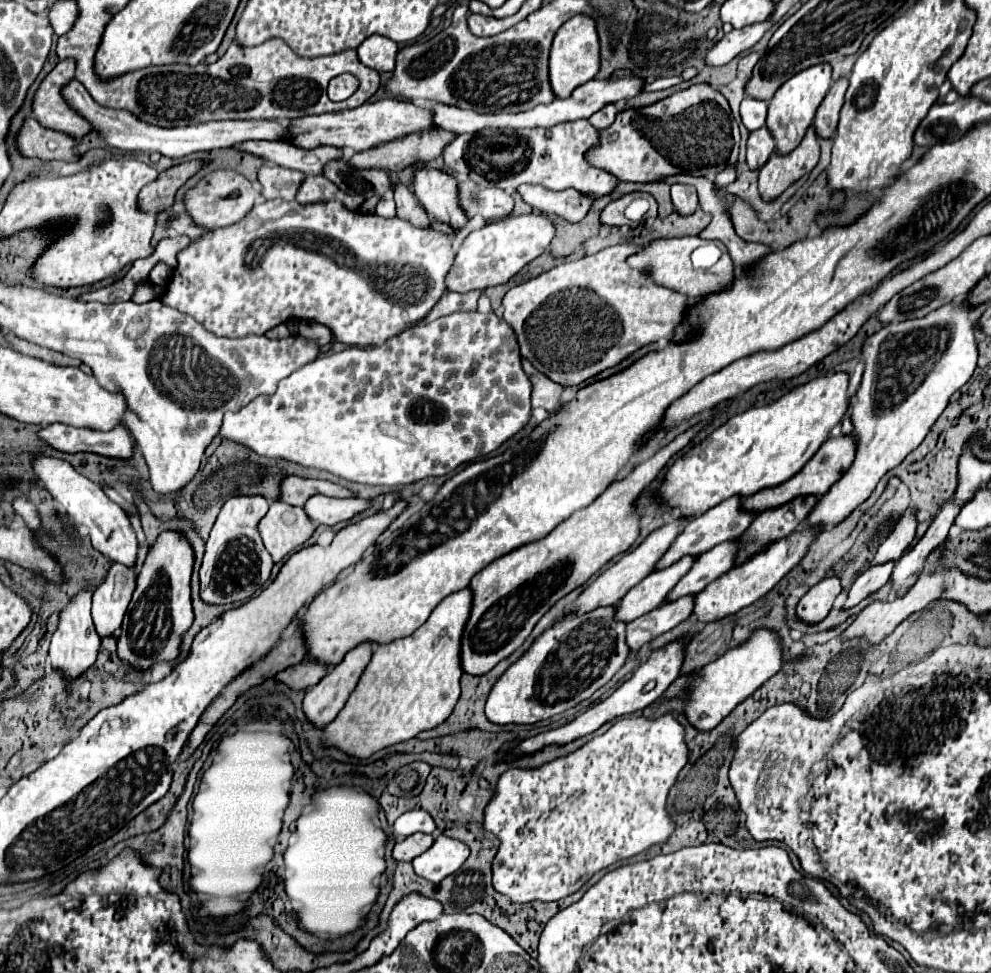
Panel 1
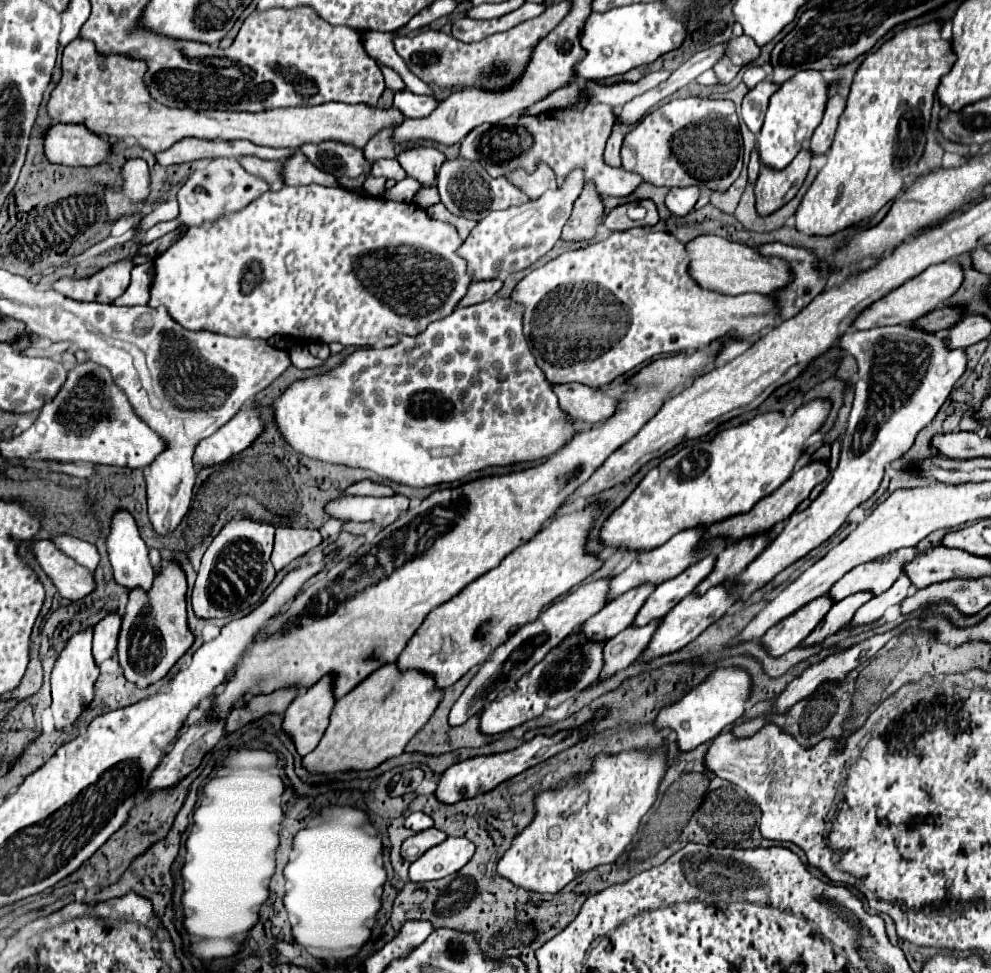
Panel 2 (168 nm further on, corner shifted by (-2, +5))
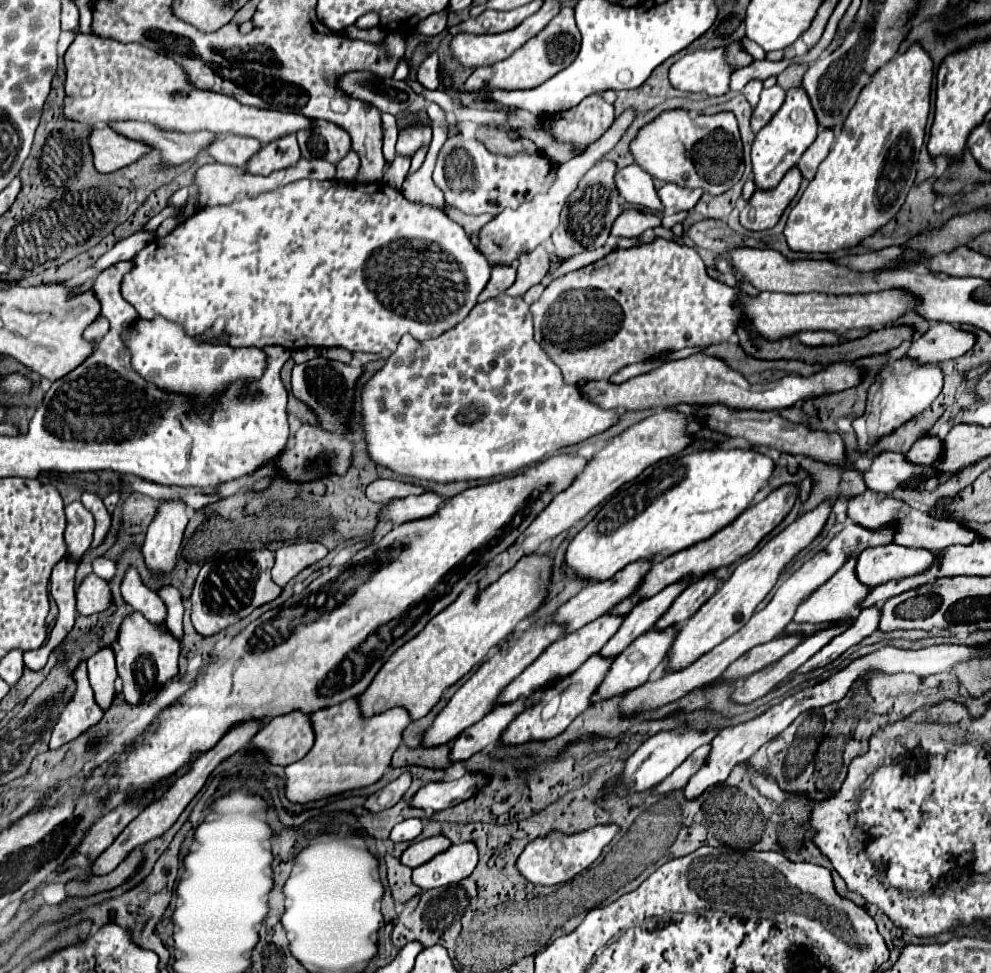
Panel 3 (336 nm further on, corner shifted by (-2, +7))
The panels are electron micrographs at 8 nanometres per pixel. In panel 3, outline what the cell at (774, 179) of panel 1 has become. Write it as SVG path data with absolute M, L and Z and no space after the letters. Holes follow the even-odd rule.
M794 166L792 170L786 172L782 182L768 190L768 192L754 192L752 198L748 200L746 208L740 212L740 224L746 230L768 230L774 228L786 210L786 206L792 202L796 196L798 188L802 182L800 170Z

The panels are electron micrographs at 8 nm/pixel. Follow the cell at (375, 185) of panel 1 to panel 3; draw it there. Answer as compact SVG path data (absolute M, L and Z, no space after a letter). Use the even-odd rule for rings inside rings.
M326 120L312 122L310 130L300 130L296 136L298 136L298 146L302 152L302 158L306 158L306 160L324 158L324 160L336 164L350 150L348 132Z

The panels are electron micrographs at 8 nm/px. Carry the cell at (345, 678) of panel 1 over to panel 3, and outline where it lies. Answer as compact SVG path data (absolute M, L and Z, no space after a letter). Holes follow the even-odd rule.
M292 712L288 716L274 718L250 740L248 750L260 750L270 764L288 766L298 762L314 744L314 732L310 716Z

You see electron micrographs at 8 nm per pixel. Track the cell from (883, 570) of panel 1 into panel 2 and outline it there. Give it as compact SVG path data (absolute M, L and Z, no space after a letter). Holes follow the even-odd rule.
M862 590L862 592L856 592L852 596L846 596L838 602L832 604L832 608L828 610L828 614L822 618L822 622L816 626L816 630L812 630L812 634L802 642L804 646L810 646L810 644L818 644L822 642L826 636L834 634L838 628L846 626L852 616L856 614L856 610L868 602L872 598L872 590Z

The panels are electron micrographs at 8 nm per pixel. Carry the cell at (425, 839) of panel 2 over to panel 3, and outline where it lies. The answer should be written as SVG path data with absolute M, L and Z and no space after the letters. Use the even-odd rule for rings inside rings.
M432 836L432 838L426 838L422 842L416 842L416 844L410 844L404 854L400 856L400 862L408 868L416 868L416 866L422 866L426 862L430 862L436 854L440 852L446 852L448 846L452 842L446 838L446 836Z

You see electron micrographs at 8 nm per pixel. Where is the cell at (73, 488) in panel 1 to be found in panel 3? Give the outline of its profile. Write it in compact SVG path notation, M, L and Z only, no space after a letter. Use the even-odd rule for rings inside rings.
M136 568L126 570L126 576L122 580L122 596L148 622L152 622L156 626L166 624L166 606L164 606L162 598L140 582Z

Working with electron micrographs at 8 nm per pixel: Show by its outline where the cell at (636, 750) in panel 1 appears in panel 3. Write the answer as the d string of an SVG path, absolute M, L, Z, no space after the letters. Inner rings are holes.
M616 824L594 826L594 828L586 830L586 832L572 834L572 836L564 836L560 832L552 832L546 838L538 838L532 844L528 844L524 848L524 852L520 854L516 866L522 872L522 876L528 878L532 884L554 886L554 884L560 884L560 882L568 882L578 872L586 870L600 856L602 848L614 838L616 832L618 832L618 826Z

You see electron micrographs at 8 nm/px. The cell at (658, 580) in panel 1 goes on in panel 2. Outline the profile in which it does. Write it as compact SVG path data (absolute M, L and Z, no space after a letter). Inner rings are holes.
M644 582L644 584L636 586L636 588L620 594L618 598L608 602L608 606L604 606L604 610L600 610L588 622L584 622L582 630L590 638L604 638L604 640L608 640L608 638L616 636L620 630L624 630L628 624L634 622L636 614L640 612L640 608L644 606L646 598L654 590L656 590L656 584Z

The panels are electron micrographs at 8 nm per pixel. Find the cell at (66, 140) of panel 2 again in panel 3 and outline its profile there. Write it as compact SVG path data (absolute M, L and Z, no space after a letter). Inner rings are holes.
M108 126L92 132L90 146L98 172L116 172L138 162L146 152L150 152L148 144L120 136Z

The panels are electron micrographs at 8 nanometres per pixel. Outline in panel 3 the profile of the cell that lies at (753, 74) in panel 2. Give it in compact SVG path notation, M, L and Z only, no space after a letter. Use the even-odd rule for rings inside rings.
M752 80L746 84L746 88L742 90L742 94L746 96L746 100L750 102L752 108L756 108L758 100L760 100L760 92L762 92L762 82L760 80Z

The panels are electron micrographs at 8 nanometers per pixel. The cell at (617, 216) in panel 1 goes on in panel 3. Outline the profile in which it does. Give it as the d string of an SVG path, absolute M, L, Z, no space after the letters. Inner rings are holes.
M632 208L632 210L624 210L620 214L620 218L616 218L614 226L612 226L612 236L618 238L636 238L642 232L646 232L648 228L656 228L660 226L660 218L648 210L640 210L640 208Z

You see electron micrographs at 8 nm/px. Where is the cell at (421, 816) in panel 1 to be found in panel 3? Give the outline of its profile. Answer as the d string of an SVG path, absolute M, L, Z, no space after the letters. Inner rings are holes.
M410 818L410 820L404 820L400 824L396 824L390 832L390 840L392 842L410 842L414 840L418 834L422 832L422 820L418 818Z

